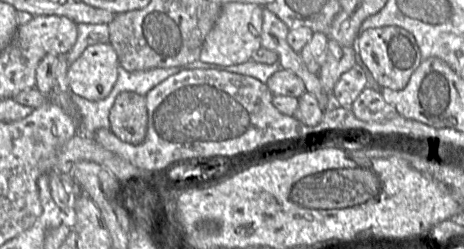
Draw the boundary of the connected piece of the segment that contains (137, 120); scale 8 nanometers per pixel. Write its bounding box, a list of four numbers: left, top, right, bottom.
[109,91,148,145]

